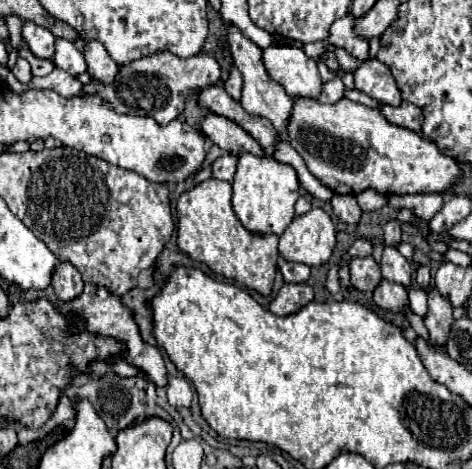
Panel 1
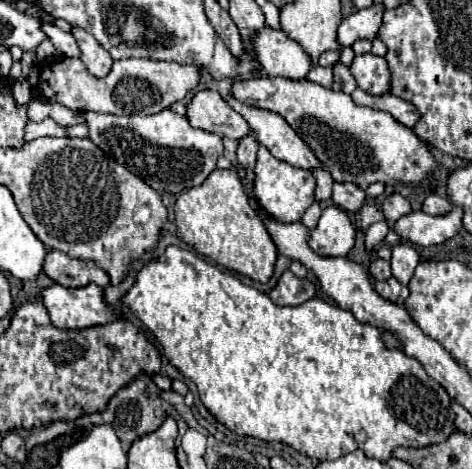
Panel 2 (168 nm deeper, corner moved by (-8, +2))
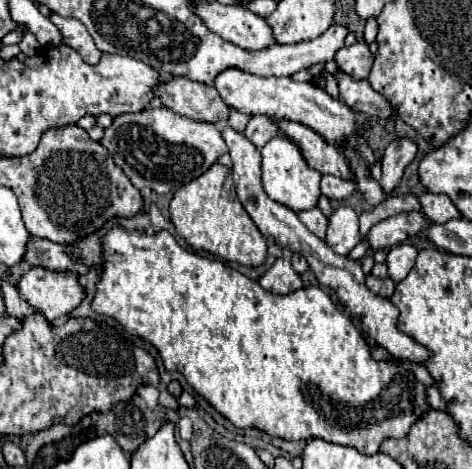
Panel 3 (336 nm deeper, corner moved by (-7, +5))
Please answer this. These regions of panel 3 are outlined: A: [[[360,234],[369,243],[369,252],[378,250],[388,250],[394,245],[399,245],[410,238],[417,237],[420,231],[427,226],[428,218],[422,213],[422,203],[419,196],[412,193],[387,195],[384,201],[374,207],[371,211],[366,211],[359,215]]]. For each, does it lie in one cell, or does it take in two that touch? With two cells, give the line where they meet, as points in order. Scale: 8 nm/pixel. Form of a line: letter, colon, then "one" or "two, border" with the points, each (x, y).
A: two, border (421, 212), (412, 211), (384, 218), (377, 222), (366, 233), (365, 237)

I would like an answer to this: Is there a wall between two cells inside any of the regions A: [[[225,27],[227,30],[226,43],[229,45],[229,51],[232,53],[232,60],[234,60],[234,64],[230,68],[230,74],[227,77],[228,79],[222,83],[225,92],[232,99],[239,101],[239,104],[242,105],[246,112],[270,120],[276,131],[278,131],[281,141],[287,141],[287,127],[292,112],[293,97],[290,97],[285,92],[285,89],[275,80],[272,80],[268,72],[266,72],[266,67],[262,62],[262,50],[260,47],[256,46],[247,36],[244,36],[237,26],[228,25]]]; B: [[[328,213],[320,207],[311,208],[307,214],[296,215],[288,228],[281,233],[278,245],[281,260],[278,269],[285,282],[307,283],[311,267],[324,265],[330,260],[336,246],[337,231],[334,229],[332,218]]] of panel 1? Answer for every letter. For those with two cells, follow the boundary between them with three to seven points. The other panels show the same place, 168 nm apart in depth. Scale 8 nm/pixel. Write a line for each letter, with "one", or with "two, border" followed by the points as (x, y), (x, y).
A: two, border (232, 65), (239, 71), (242, 78), (239, 100)
B: two, border (281, 260), (297, 261), (311, 266)

